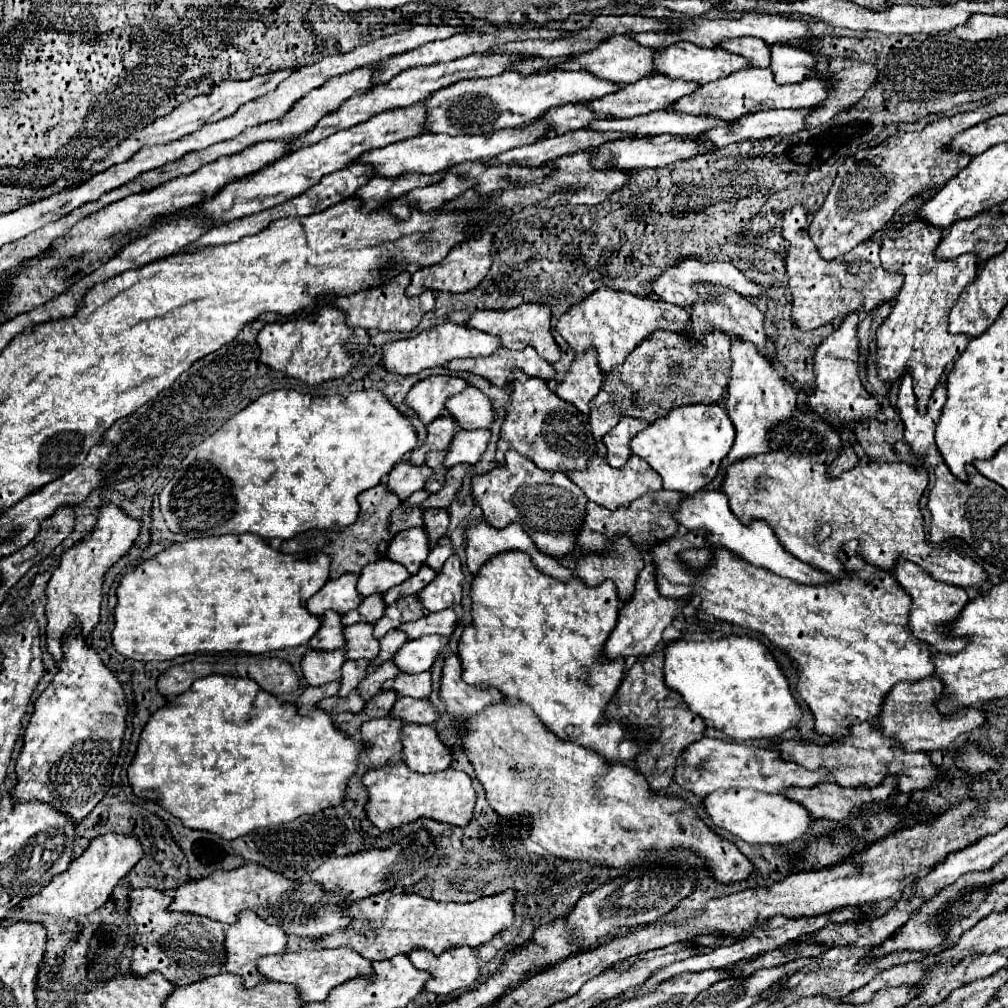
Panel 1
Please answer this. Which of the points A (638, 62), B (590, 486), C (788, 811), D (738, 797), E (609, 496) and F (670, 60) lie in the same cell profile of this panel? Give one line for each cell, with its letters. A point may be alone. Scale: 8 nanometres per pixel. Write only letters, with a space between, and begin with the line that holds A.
A
B E
C D
F

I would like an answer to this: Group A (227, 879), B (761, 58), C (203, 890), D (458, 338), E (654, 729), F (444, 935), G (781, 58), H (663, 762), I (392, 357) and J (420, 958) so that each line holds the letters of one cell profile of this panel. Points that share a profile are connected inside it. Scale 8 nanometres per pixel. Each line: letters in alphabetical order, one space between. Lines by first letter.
A C
B
D I
E H
F
G
J

